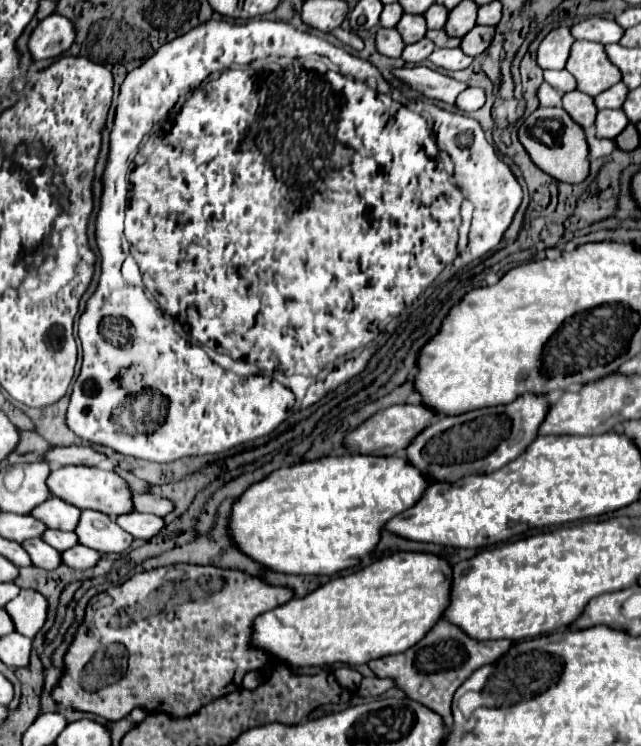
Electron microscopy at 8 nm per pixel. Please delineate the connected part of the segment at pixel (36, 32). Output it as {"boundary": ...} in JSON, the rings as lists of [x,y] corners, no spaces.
{"boundary":[[[52,14],[32,30],[28,50],[34,60],[46,60],[64,54],[72,46],[72,42],[74,26],[70,26],[70,20]]]}

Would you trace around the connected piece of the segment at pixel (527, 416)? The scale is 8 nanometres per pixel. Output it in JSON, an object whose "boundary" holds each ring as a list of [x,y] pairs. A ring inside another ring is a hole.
{"boundary":[[[524,394],[506,406],[490,406],[460,416],[434,418],[406,448],[406,460],[428,480],[456,482],[470,474],[488,474],[500,470],[518,458],[538,436],[538,426],[546,416],[550,402],[546,396]]]}

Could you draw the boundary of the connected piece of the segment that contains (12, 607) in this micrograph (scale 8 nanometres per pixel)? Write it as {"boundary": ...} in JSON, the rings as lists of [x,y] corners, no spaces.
{"boundary":[[[20,590],[20,594],[10,600],[4,610],[12,618],[16,632],[34,638],[34,634],[42,628],[46,620],[48,602],[36,590]]]}

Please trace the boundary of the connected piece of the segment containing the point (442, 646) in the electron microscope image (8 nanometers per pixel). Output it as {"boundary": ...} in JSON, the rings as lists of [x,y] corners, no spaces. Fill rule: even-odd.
{"boundary":[[[440,620],[412,648],[408,648],[400,654],[392,654],[392,656],[384,656],[374,662],[368,662],[368,666],[378,678],[392,678],[394,686],[404,690],[404,694],[410,700],[416,700],[416,702],[428,706],[438,716],[442,716],[444,726],[448,730],[452,726],[450,704],[452,704],[452,696],[458,690],[458,686],[480,666],[498,660],[510,646],[512,646],[512,642],[506,642],[506,640],[502,640],[502,642],[472,640],[470,636],[462,634],[462,630],[458,630],[456,626],[450,626],[448,622]]]}

